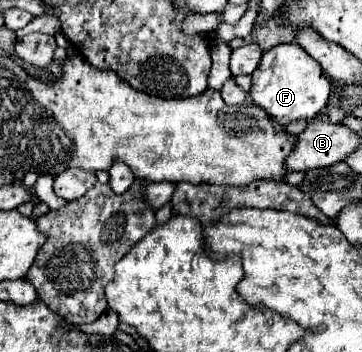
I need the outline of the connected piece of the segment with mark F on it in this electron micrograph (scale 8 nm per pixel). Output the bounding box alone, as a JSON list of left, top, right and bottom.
[251,42,331,122]

